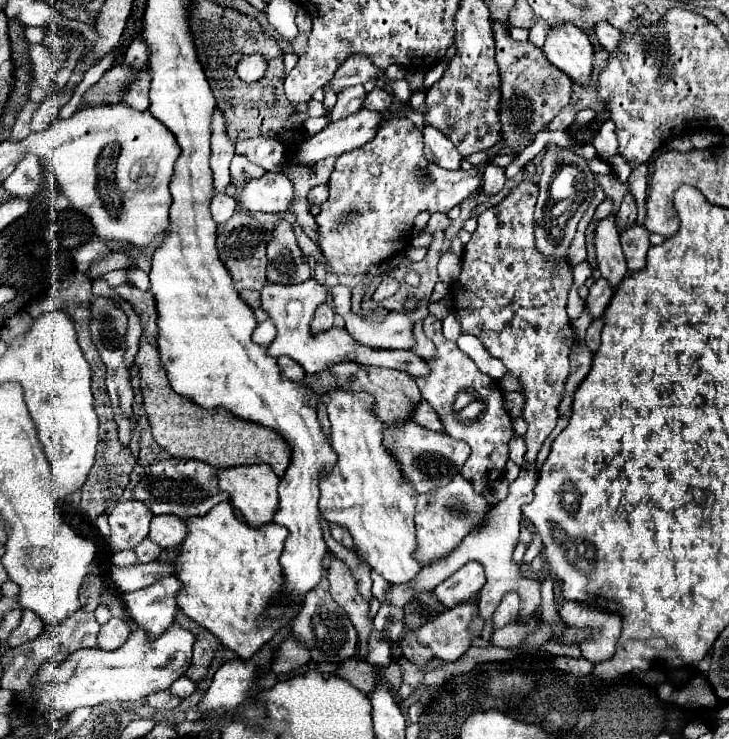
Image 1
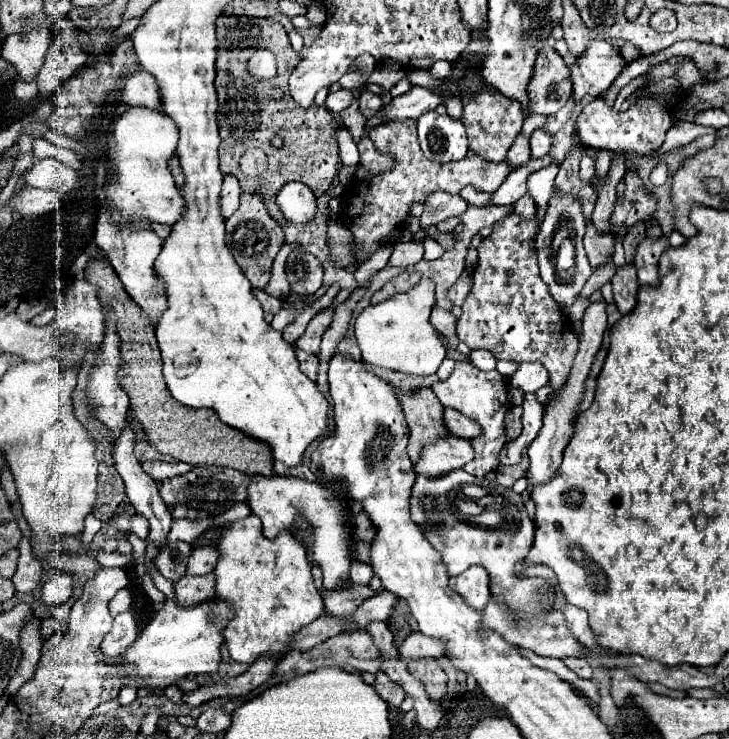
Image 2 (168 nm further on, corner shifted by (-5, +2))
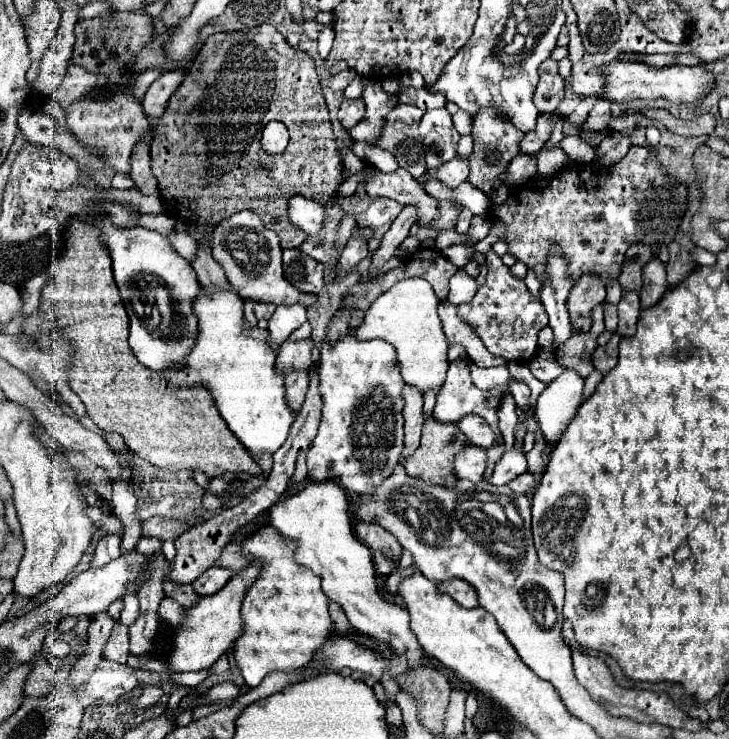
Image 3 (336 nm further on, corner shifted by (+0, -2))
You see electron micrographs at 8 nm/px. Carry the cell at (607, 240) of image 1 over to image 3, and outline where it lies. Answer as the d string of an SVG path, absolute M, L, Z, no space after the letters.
M623 291L623 297L617 305L619 309L619 327L617 333L623 335L633 335L637 321L639 321L639 293L637 291Z

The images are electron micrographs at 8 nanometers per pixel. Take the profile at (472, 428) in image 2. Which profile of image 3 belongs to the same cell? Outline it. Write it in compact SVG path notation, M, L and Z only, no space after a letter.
M465 415L461 421L457 421L457 427L471 441L471 445L487 449L489 445L497 443L497 437L493 437L489 425L485 425L485 421L481 421L477 415Z

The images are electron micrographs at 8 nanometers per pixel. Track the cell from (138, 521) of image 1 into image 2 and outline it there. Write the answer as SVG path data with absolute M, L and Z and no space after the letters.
M136 513L136 515L130 517L130 525L132 525L132 533L138 535L140 539L146 539L146 537L148 537L148 533L150 533L150 525L148 525L146 517L142 517L142 515Z

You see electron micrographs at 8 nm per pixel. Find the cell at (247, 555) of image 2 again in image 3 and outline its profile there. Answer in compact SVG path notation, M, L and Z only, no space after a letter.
M267 525L245 537L241 551L249 555L251 561L257 561L261 569L243 599L243 633L233 643L233 657L245 683L257 687L271 671L299 669L311 661L313 649L329 637L329 599L321 591L319 575L293 561L293 545L285 545L273 527Z

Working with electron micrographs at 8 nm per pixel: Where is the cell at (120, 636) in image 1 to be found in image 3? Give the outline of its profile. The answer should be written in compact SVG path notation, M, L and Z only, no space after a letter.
M121 621L115 623L111 637L107 639L107 643L103 645L103 657L117 661L117 663L127 663L129 657L129 631L127 625L123 625Z

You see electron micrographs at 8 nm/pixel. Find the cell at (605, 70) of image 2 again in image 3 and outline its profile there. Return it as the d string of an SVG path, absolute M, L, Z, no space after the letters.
M615 59L601 67L601 75L605 79L605 87L599 93L599 97L609 103L631 103L637 99L657 99L657 97L665 97L675 103L681 103L681 101L693 103L699 97L703 97L705 93L709 93L713 87L713 75L709 71L705 71L701 65L695 65L695 67L673 65L673 67L653 69L653 67L647 67L637 61Z

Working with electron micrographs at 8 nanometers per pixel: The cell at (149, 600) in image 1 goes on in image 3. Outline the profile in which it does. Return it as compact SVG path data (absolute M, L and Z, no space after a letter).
M209 567L203 575L199 575L191 585L195 589L197 595L213 595L219 589L223 589L223 585L233 577L233 571L229 569L221 569L221 567Z

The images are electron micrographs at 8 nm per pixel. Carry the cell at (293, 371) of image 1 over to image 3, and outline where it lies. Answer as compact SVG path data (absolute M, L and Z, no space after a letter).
M287 371L285 375L287 375L285 389L287 389L289 405L293 405L293 409L299 411L309 389L309 371Z

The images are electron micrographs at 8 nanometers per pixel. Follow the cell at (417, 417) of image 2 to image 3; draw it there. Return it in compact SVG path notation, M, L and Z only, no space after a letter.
M429 415L423 425L419 447L415 449L413 455L401 459L401 465L413 477L421 477L421 479L437 483L437 485L453 485L453 481L457 477L451 469L451 461L453 461L455 453L459 453L461 449L465 449L469 445L469 441L465 441L465 435L461 435L461 439L455 439L455 435L457 435L457 427L453 423L443 423L443 421L437 421L435 417Z

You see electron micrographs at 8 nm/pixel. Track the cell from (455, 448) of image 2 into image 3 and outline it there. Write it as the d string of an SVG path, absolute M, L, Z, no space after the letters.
M465 447L461 453L455 455L453 459L453 471L459 479L469 479L473 483L479 483L483 479L483 471L485 471L485 449L481 447Z

